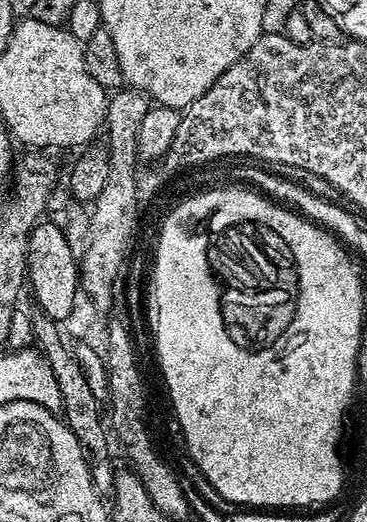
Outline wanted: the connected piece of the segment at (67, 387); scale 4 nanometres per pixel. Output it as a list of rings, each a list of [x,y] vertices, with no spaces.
[[[35,313],[30,316],[32,336],[40,349],[40,352],[46,358],[53,371],[54,378],[57,379],[57,385],[61,390],[63,403],[63,419],[66,421],[73,435],[77,438],[77,443],[81,444],[81,453],[90,467],[91,478],[94,487],[101,495],[108,494],[114,490],[116,469],[113,469],[113,463],[109,457],[109,431],[103,427],[101,419],[101,403],[93,395],[89,388],[89,383],[84,377],[83,369],[75,363],[74,356],[70,348],[65,348],[59,331],[58,322],[49,319],[42,313]]]

